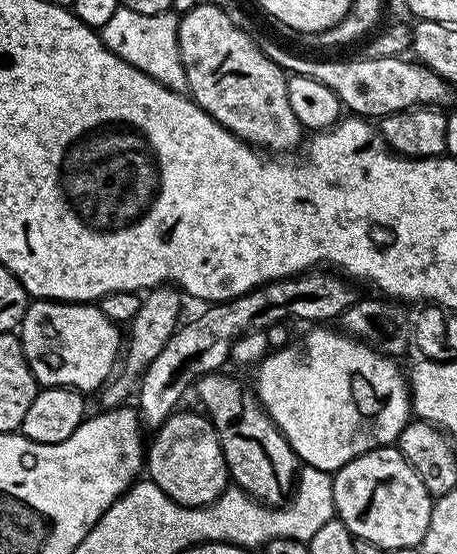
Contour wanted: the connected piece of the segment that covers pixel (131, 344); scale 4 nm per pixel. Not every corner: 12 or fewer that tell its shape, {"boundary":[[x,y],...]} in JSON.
{"boundary":[[145,291],[128,323],[103,407],[131,401],[143,372],[178,329],[182,291]]}

